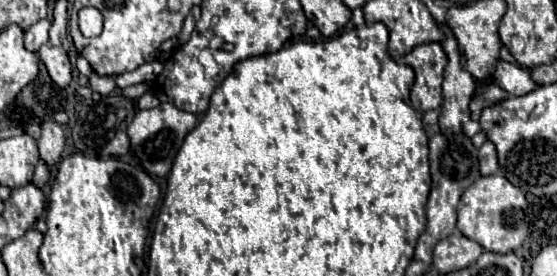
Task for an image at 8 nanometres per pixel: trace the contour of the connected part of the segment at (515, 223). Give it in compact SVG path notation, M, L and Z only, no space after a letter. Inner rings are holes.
M488 175L474 181L460 197L458 203L458 229L482 243L486 251L508 253L516 251L528 235L528 221L526 221L526 197L524 193L514 187L504 175Z

